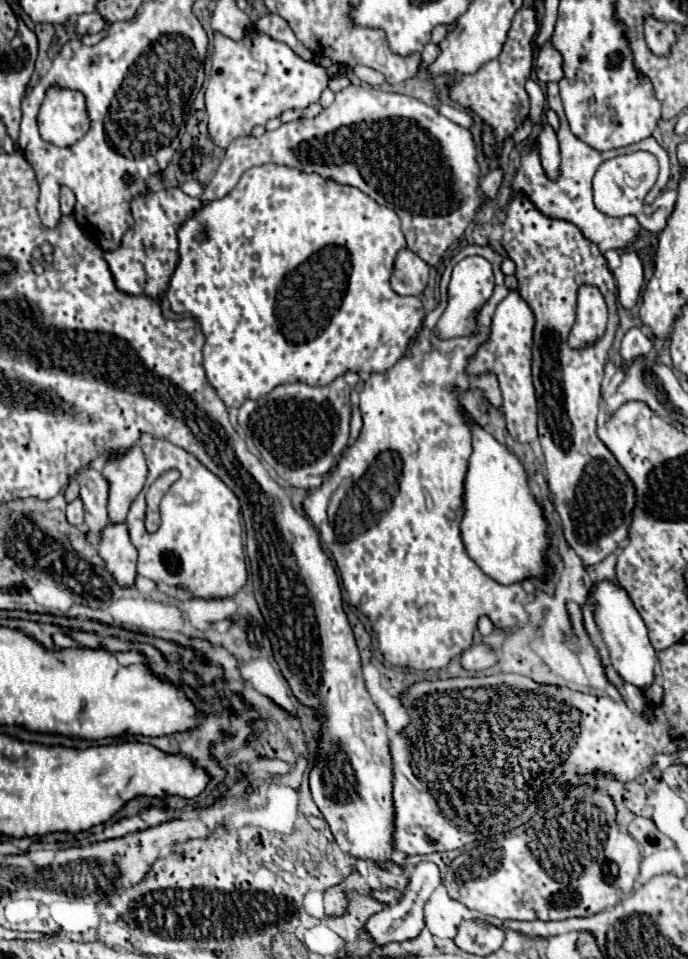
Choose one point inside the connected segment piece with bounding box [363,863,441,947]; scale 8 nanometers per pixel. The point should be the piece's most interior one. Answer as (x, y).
(404, 920)

